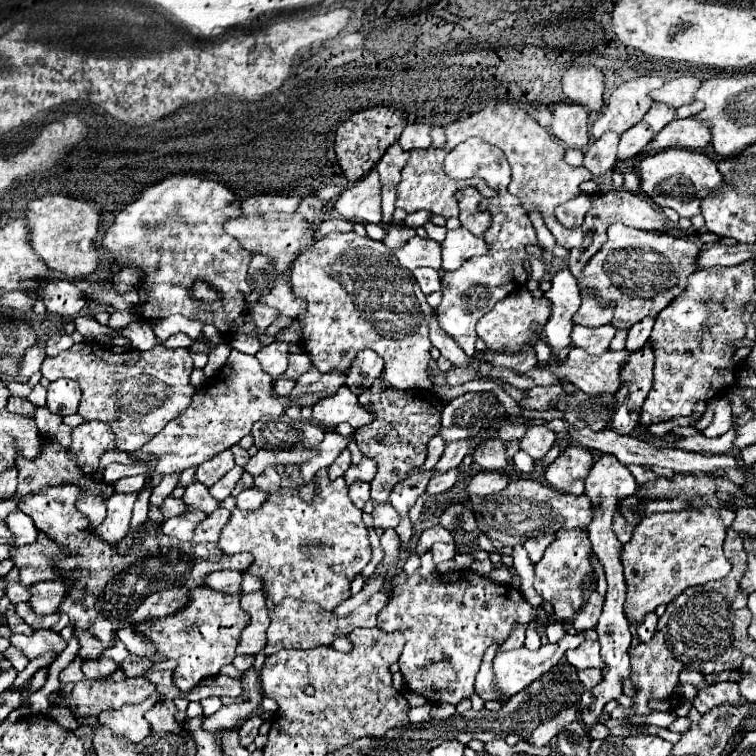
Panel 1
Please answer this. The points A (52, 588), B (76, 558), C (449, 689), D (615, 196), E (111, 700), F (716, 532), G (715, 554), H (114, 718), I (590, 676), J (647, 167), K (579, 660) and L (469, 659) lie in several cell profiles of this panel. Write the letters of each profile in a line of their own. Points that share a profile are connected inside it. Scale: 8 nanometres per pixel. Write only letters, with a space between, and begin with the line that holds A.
A
B
C L
D
E
F G
H
I
J
K

